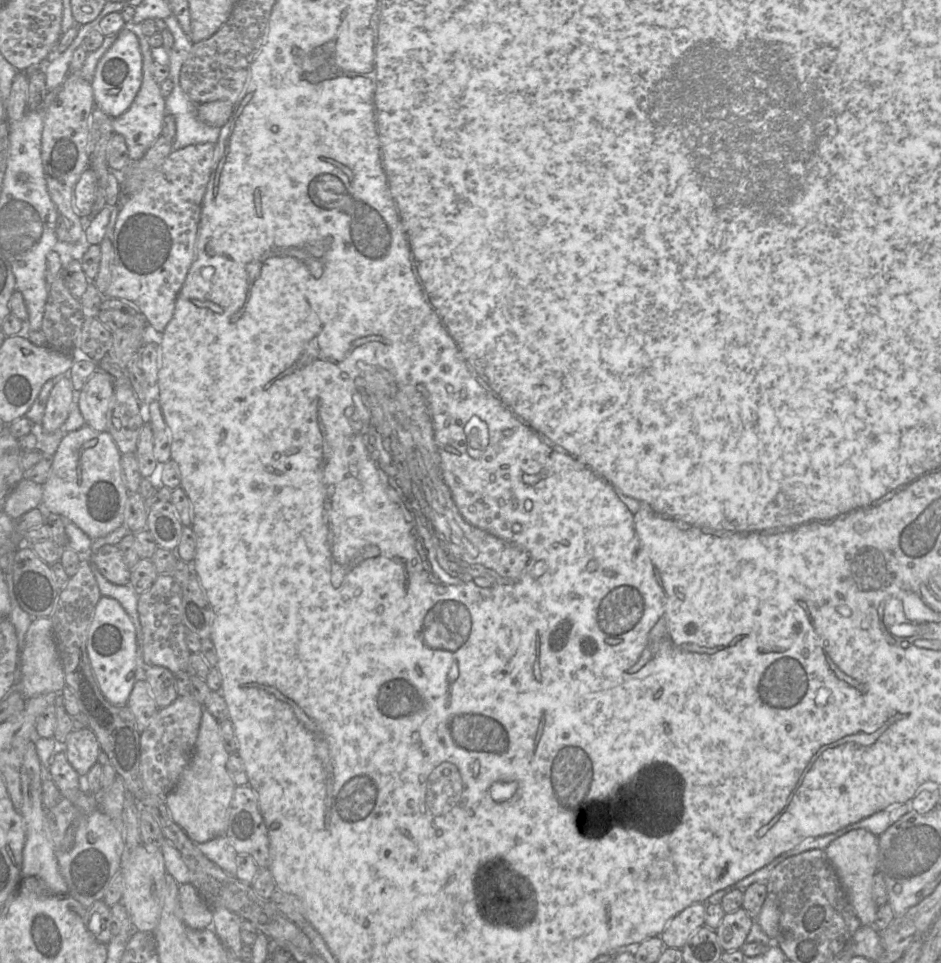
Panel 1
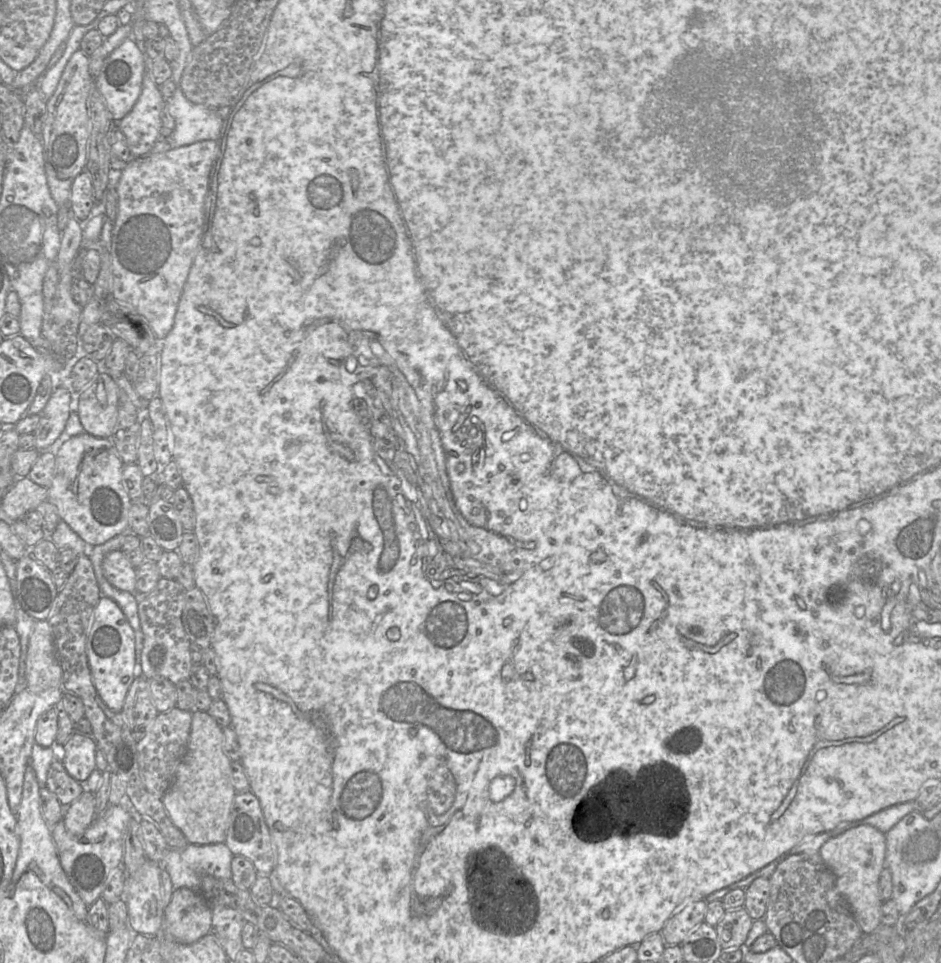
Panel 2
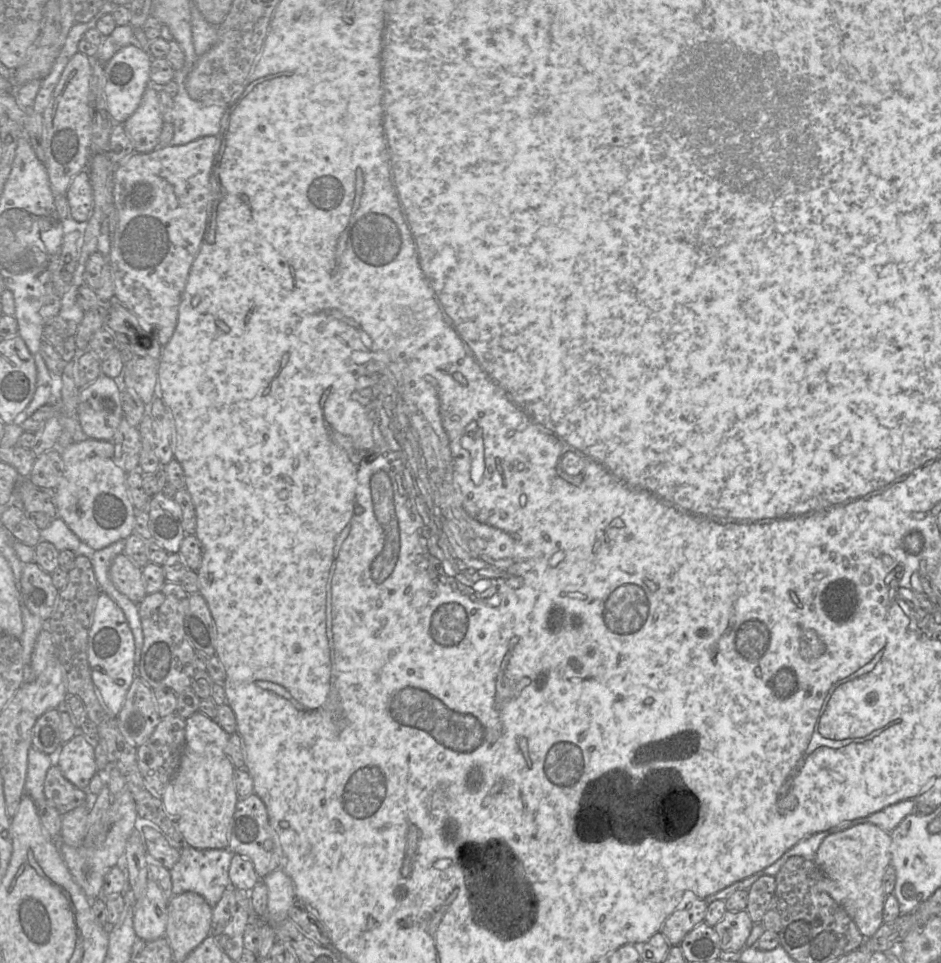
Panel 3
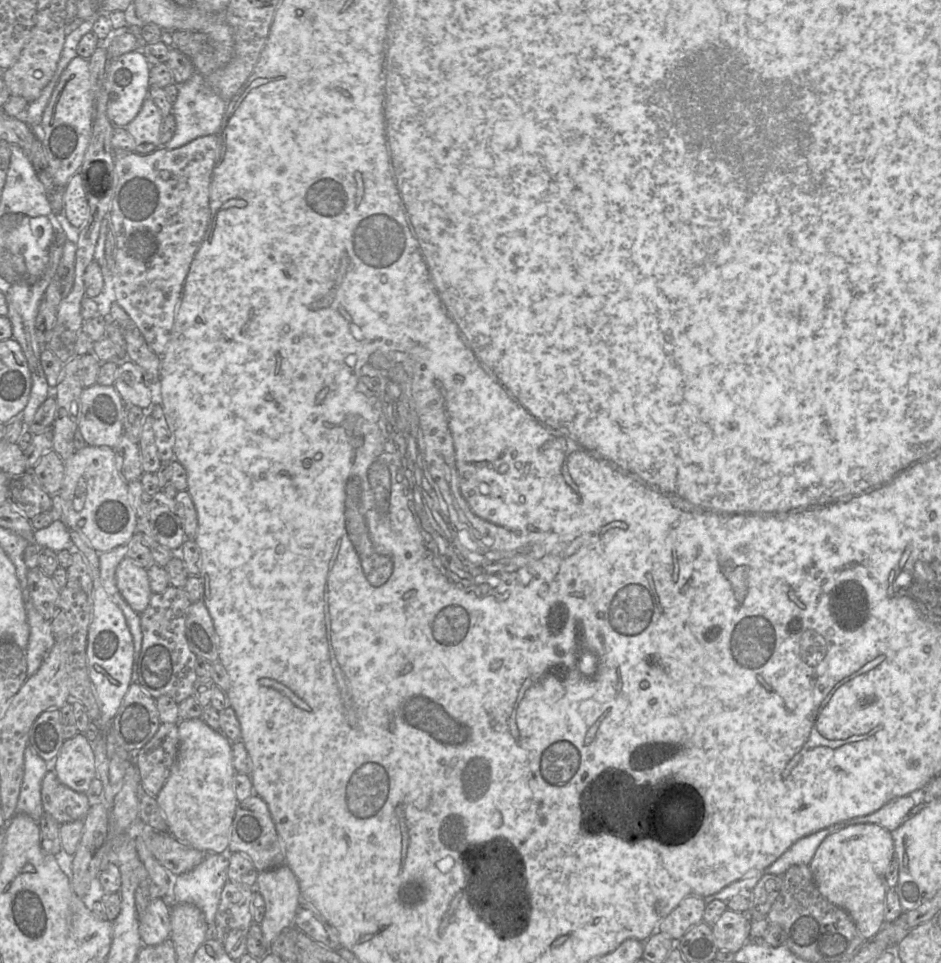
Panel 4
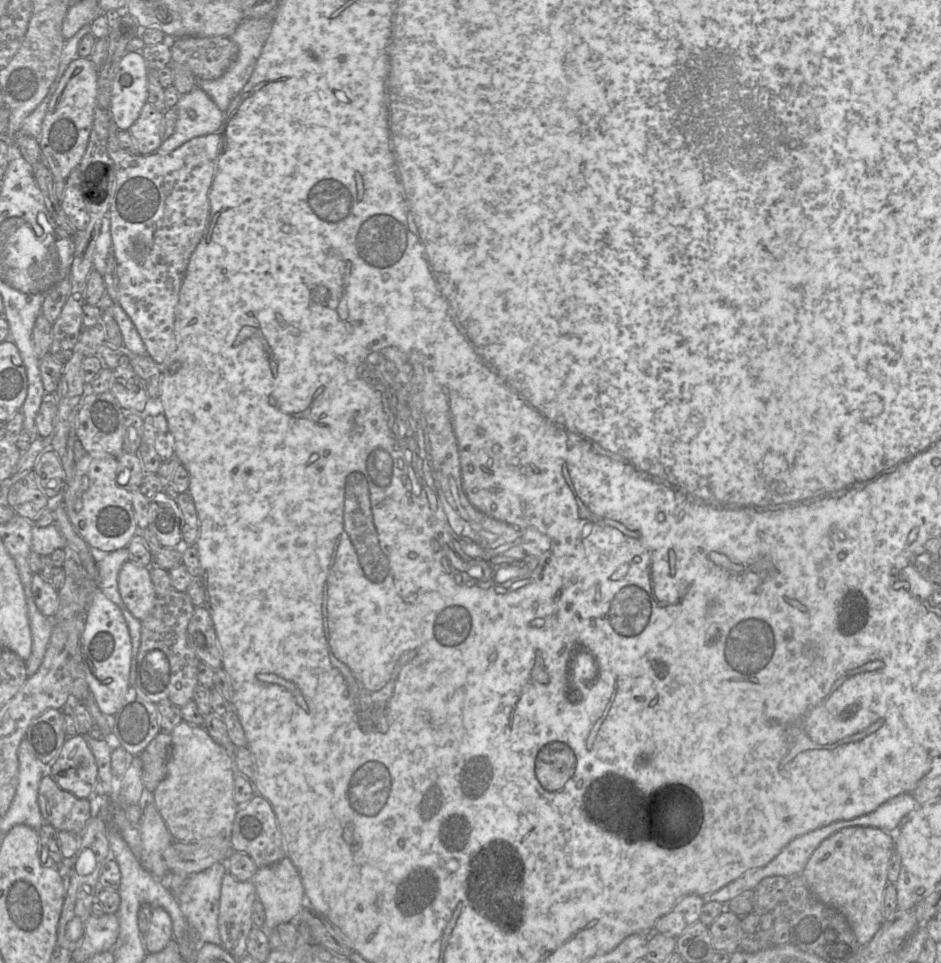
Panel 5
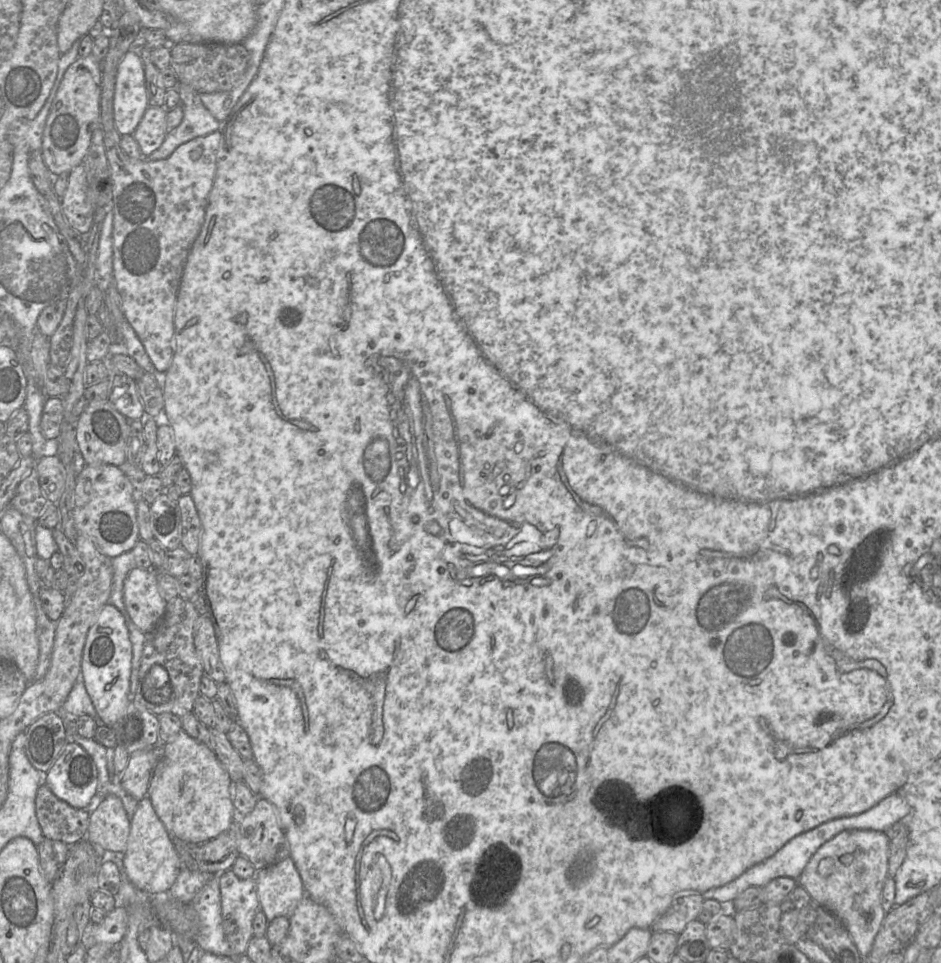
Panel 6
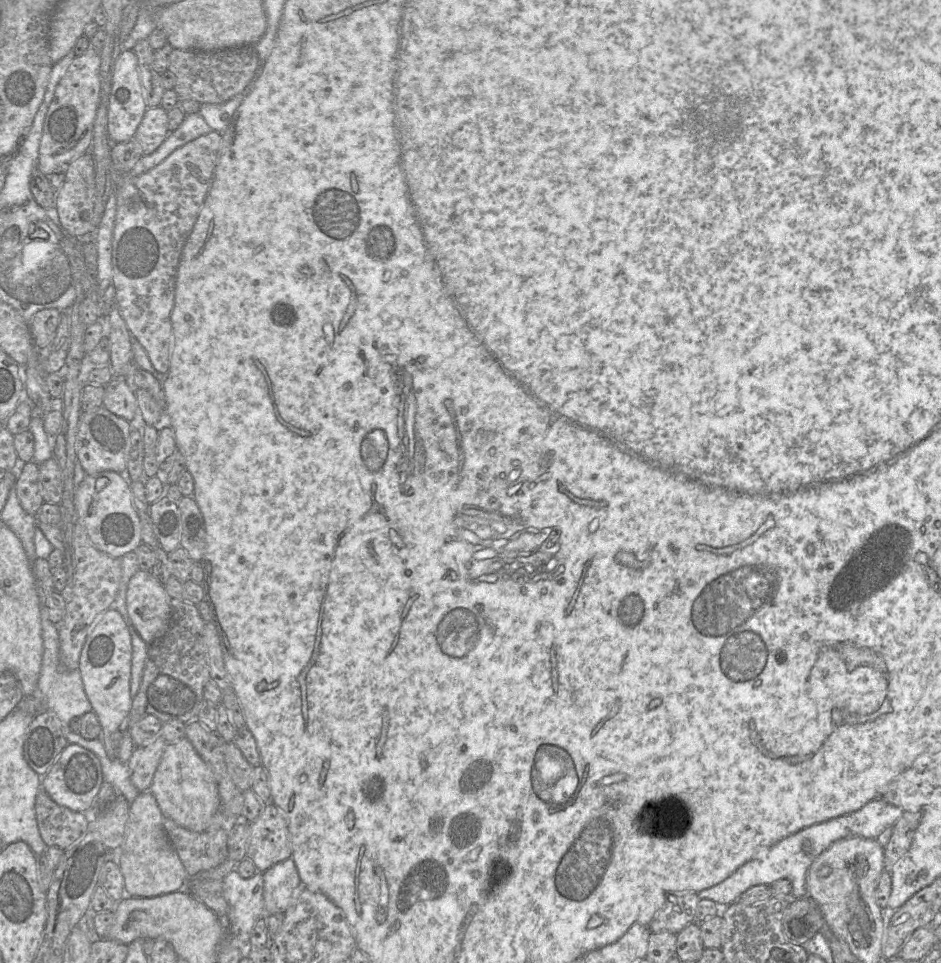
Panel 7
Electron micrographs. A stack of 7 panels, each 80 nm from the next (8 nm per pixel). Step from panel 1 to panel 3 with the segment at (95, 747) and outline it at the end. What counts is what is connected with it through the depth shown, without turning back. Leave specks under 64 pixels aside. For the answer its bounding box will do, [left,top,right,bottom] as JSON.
[57,728,98,791]

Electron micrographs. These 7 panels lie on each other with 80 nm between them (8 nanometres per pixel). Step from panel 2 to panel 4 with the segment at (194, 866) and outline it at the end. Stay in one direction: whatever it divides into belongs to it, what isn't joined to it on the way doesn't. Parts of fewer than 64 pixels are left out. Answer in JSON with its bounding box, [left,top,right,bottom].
[173,853,229,938]

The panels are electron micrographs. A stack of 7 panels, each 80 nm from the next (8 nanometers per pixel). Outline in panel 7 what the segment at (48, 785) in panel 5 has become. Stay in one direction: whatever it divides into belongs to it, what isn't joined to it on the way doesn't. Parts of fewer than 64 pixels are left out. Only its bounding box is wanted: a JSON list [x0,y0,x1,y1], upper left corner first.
[35,788,90,851]

